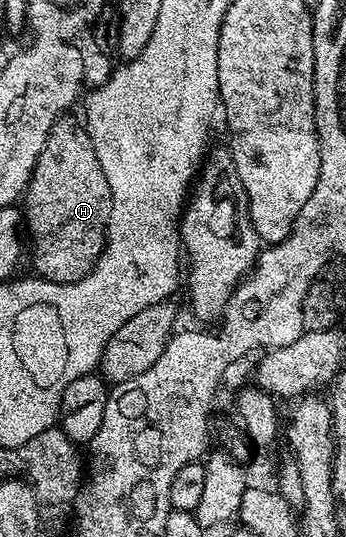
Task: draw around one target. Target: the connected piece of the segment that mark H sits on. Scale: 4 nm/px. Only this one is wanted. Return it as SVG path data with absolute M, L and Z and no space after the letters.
M74 115L59 117L52 127L44 143L44 151L40 151L36 159L24 194L24 221L29 236L30 233L34 236L33 272L43 281L52 283L76 283L92 271L98 256L102 254L102 248L106 246L106 232L112 215L112 187L108 187L100 159L96 159L96 147L90 138L90 131L79 118L77 121L70 116Z

